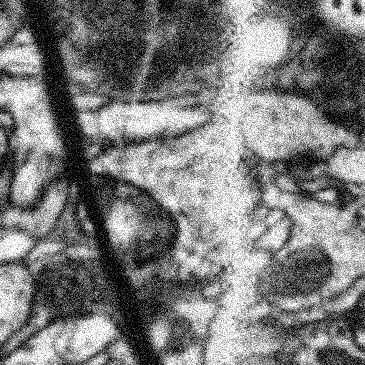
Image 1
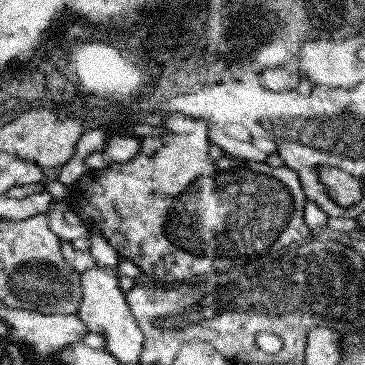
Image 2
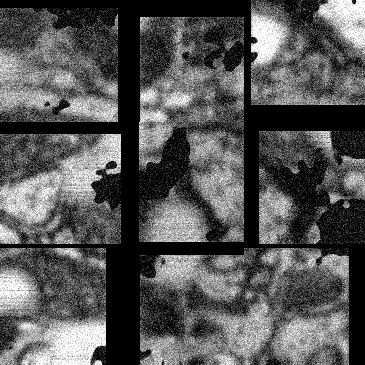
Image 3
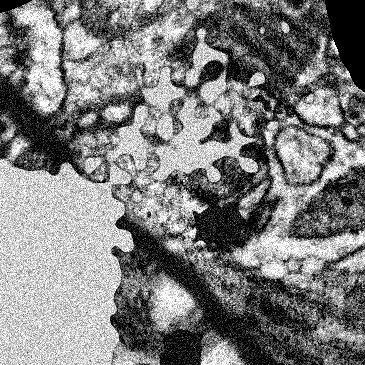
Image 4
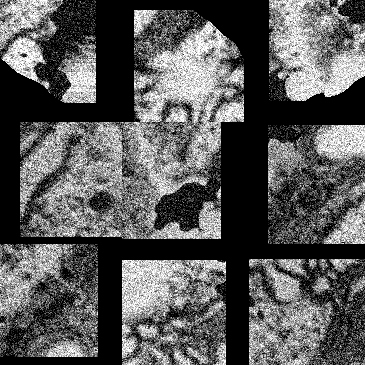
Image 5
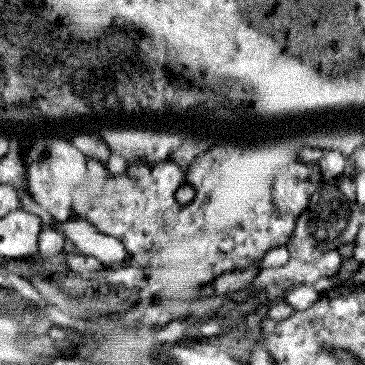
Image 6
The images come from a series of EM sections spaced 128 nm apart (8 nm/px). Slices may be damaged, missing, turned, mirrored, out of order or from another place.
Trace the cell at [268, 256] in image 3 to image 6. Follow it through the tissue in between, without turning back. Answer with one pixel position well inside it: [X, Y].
[280, 256]

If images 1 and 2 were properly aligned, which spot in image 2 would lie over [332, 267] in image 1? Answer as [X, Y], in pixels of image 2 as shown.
[15, 283]

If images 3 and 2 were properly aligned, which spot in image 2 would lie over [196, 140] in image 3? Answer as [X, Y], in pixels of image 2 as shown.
[182, 147]

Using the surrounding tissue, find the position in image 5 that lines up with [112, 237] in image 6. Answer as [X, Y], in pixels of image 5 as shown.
[287, 327]

